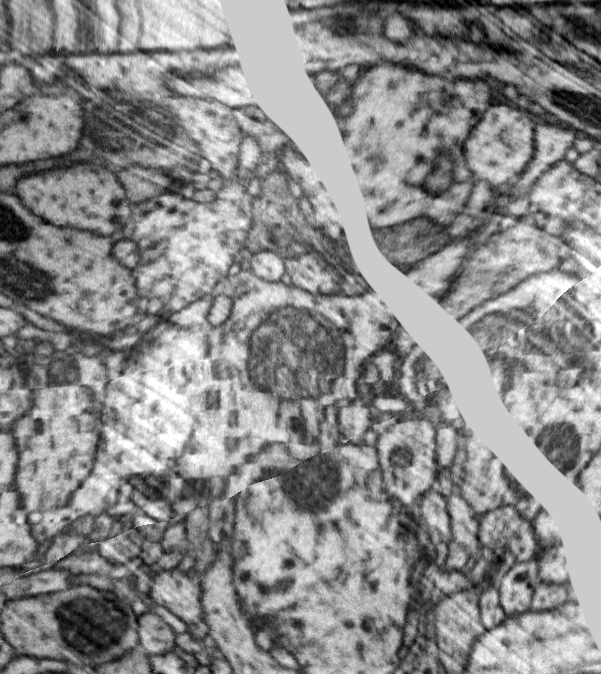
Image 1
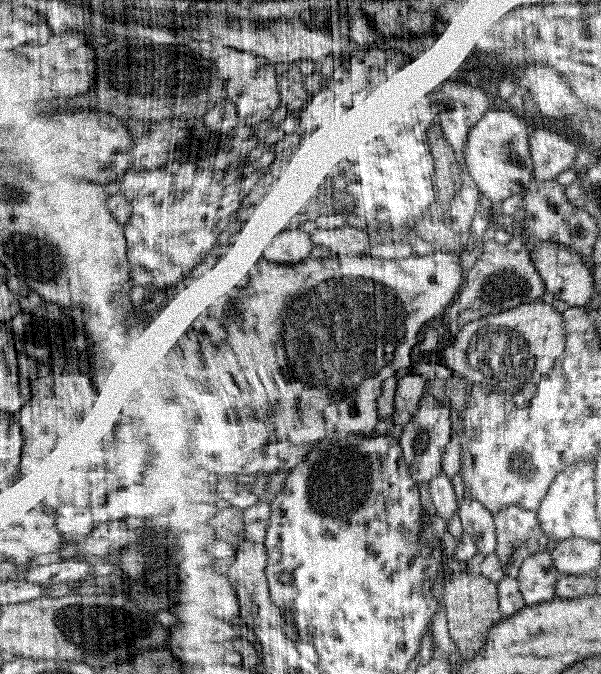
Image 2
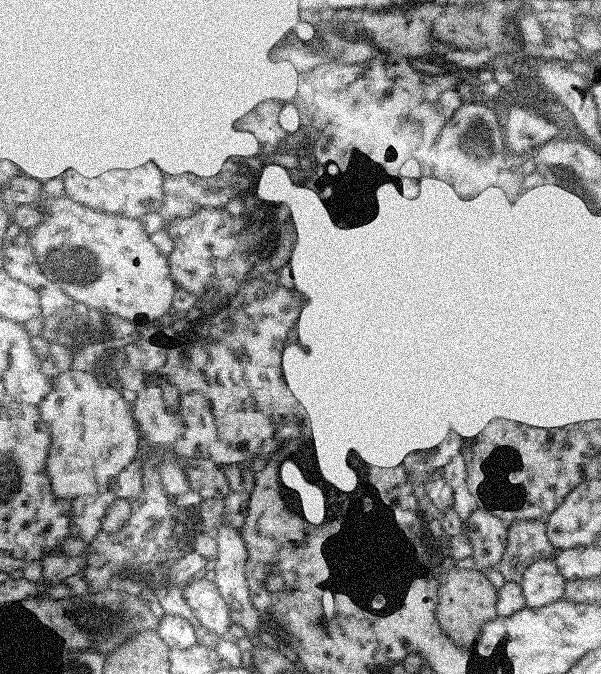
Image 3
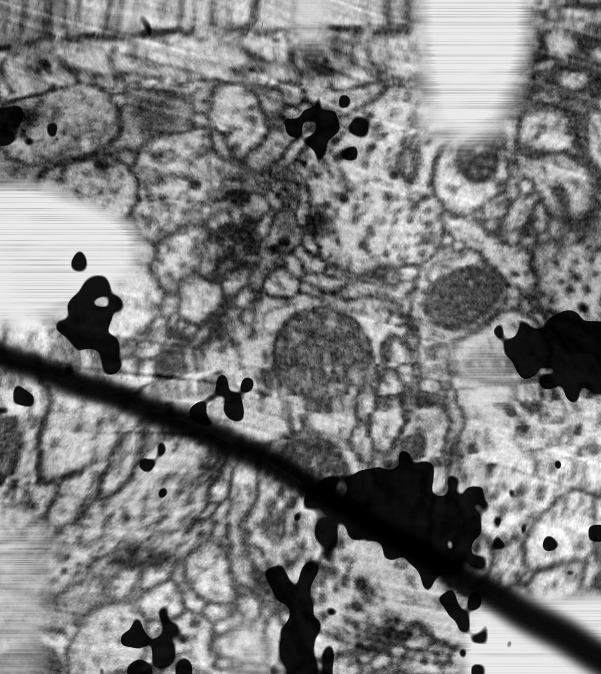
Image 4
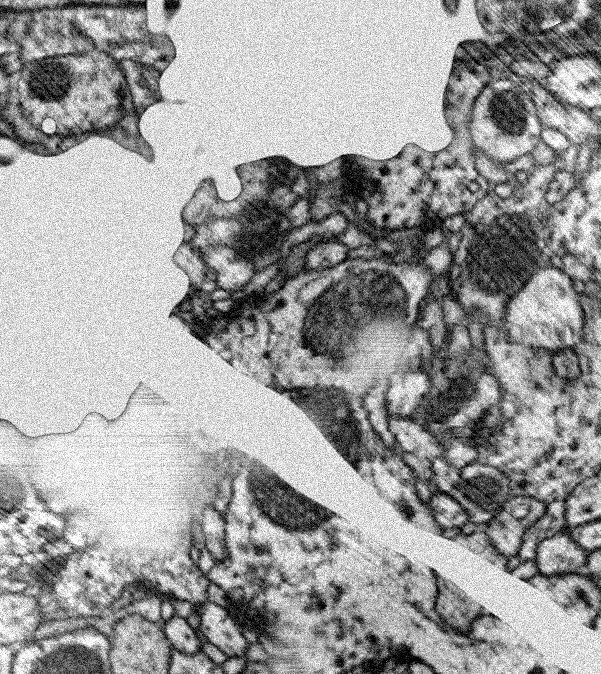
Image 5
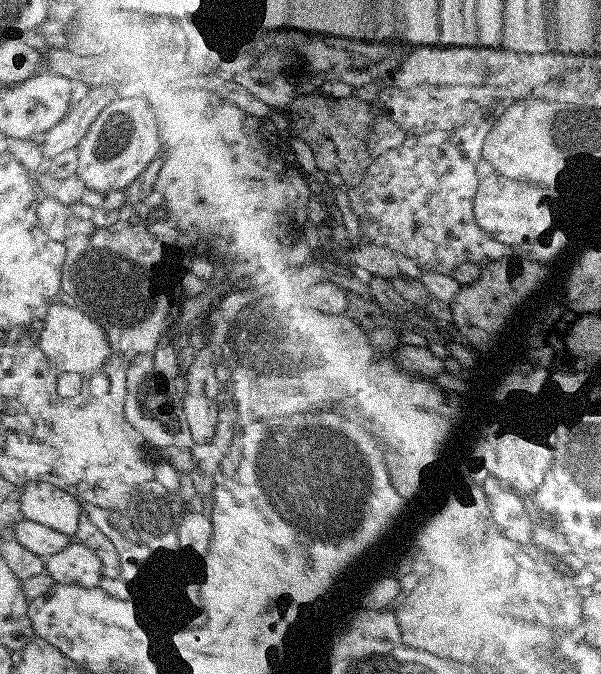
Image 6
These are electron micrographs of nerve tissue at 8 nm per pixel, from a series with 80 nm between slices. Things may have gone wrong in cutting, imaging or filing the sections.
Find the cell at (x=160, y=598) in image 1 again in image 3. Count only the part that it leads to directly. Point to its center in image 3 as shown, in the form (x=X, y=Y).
(x=209, y=605)

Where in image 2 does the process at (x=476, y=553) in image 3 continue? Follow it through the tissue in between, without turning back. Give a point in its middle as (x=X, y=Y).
(x=476, y=520)

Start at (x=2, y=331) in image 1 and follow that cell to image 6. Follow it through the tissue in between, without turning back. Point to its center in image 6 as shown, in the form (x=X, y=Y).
(x=595, y=281)

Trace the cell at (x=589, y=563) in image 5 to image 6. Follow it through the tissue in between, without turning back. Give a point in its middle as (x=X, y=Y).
(x=24, y=564)

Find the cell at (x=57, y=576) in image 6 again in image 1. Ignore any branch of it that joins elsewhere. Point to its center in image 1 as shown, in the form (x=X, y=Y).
(x=517, y=588)

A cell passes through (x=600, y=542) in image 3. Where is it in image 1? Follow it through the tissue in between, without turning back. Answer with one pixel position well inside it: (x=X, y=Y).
(x=600, y=492)

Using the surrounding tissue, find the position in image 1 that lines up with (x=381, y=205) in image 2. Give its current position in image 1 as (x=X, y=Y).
(x=333, y=242)

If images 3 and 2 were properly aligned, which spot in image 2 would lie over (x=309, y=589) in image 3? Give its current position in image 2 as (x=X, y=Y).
(x=325, y=592)

